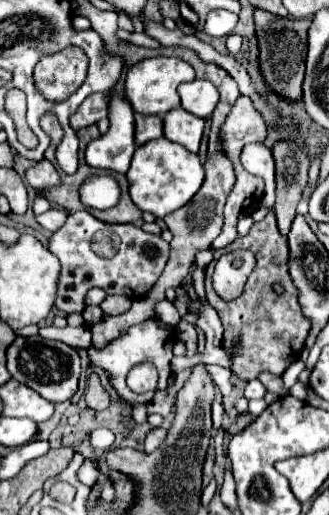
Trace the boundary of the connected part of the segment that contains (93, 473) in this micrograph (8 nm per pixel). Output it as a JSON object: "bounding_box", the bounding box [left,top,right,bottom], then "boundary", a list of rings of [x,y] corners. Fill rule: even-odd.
{"bounding_box":[78,458,100,486],"boundary":[[[86,458],[86,462],[82,464],[82,468],[78,470],[78,480],[86,486],[94,486],[96,480],[100,476],[100,466],[98,466],[98,460],[96,458]]]}

